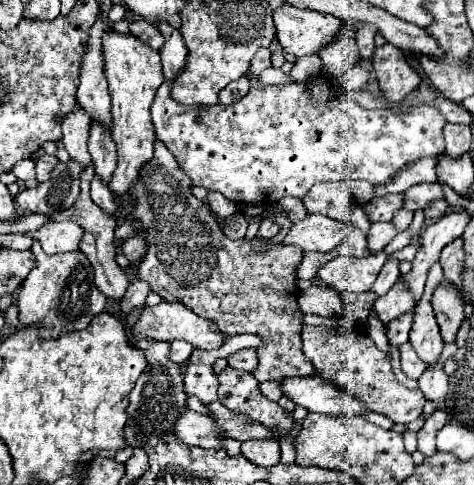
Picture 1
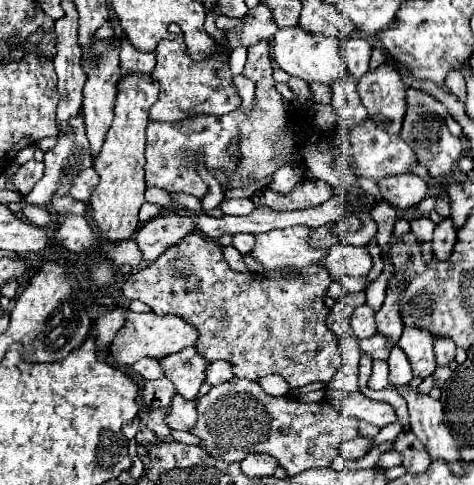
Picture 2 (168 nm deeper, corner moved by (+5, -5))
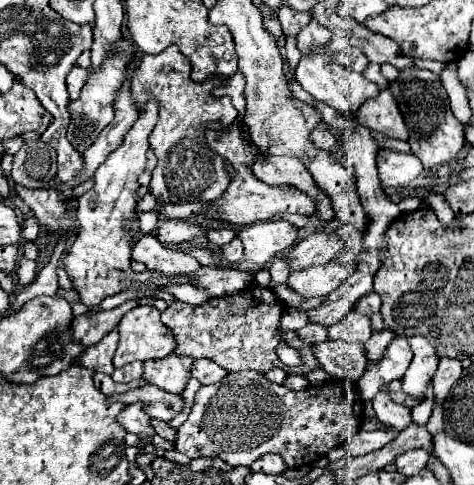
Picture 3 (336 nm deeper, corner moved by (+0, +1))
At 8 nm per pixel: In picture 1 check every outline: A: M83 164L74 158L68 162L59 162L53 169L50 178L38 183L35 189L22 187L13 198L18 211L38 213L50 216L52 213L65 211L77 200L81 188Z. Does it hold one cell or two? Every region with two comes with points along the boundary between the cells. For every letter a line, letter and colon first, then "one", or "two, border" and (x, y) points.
A: one

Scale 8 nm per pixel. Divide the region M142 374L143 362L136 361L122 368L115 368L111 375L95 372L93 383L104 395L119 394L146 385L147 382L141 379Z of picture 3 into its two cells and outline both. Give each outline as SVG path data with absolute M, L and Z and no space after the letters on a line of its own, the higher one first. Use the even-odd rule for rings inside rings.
M136 361L122 366L122 368L115 368L111 377L118 383L128 384L133 383L133 380L141 379L142 374L143 362Z
M95 372L93 377L93 383L95 388L102 392L104 395L119 394L127 392L128 390L134 390L139 386L146 385L147 382L144 379L133 380L133 383L118 383L109 374L103 374L103 372Z

